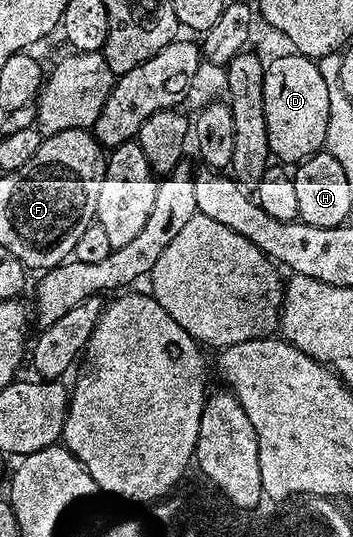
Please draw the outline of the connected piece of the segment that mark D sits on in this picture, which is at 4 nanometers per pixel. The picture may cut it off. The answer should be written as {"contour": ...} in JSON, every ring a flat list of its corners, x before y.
{"contour":[[298,51,290,52,284,57,273,58,266,66,263,81,265,126,268,128,270,156,283,163,298,163,309,159,325,146,325,131,329,128,329,87,312,58,305,57]]}

